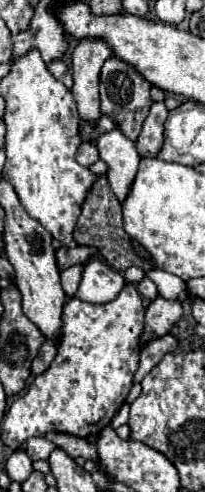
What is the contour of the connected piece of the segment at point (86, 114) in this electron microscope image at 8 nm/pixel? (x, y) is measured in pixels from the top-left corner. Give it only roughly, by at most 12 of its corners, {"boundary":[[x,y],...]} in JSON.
{"boundary":[[103,40],[73,50],[73,98],[85,122],[97,122],[99,72],[113,52]]}

